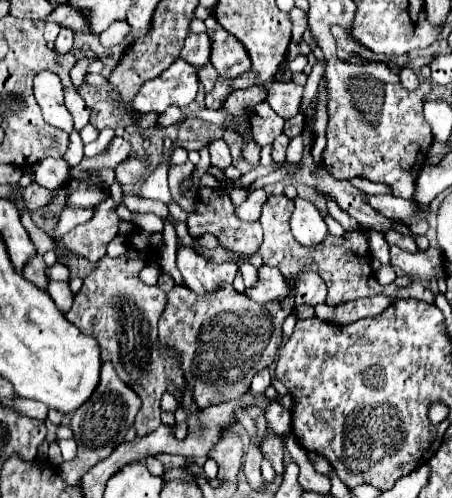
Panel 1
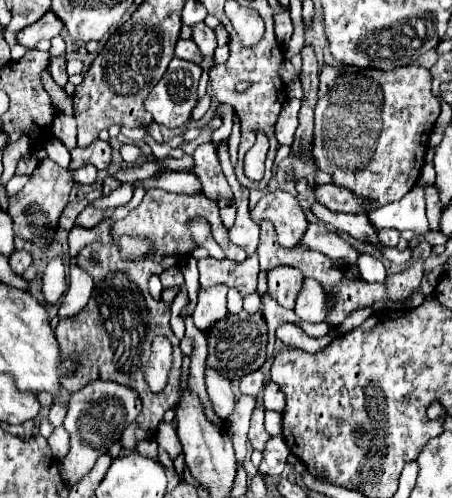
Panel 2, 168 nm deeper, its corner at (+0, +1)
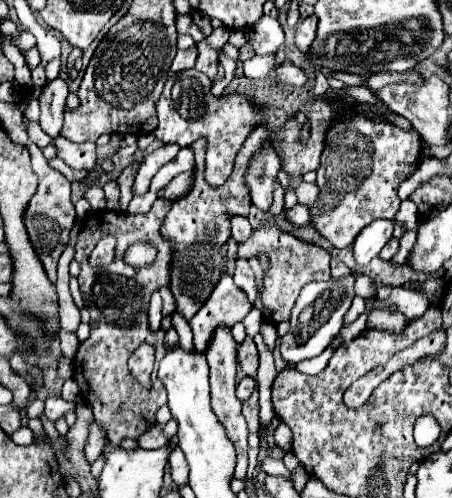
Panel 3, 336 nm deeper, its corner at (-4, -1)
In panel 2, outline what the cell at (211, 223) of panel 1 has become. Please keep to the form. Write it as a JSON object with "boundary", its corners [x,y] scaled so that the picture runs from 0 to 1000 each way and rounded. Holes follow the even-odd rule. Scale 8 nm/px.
{"boundary":[[[562,506],[549,514],[540,526],[518,526],[518,522],[482,522],[482,518],[447,518],[438,522],[438,542],[442,542],[442,570],[447,574],[473,574],[473,570],[500,570],[509,578],[527,578],[540,590],[566,582],[571,570],[571,510]]]}

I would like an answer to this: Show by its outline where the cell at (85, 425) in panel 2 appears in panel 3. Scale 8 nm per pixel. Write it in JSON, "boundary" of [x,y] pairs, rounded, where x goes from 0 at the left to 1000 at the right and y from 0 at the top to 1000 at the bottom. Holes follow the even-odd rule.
{"boundary":[[[208,847],[204,859],[199,859],[199,871],[195,871],[195,888],[190,888],[190,924],[195,932],[204,932],[230,904],[230,892],[235,892],[235,876],[230,876],[230,863],[217,859],[217,851]]]}

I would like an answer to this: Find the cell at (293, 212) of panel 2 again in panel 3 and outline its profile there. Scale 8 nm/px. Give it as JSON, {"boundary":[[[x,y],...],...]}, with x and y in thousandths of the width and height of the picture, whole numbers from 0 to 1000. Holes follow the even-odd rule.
{"boundary":[[[580,454],[575,462],[558,466],[558,474],[527,494],[531,518],[562,518],[562,510],[584,510],[597,526],[597,542],[588,542],[580,566],[580,610],[584,610],[584,643],[597,651],[615,651],[637,643],[642,622],[655,606],[655,594],[664,590],[664,578],[690,564],[723,564],[730,552],[730,510],[695,490],[668,486],[633,466],[619,466],[606,454]]]}

